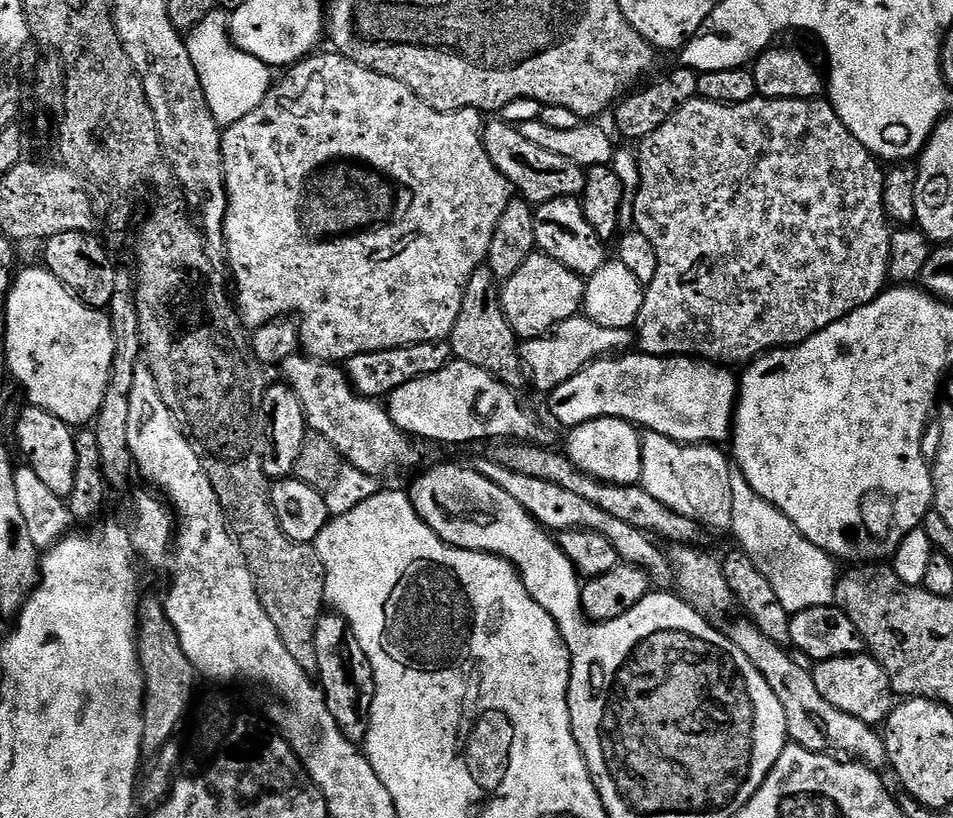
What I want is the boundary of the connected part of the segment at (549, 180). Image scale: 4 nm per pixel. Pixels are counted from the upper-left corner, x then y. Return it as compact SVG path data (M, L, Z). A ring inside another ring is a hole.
M500 118L489 119L492 121L489 124L487 121L483 125L484 149L486 154L490 154L490 162L494 162L496 169L508 179L509 184L523 199L535 206L550 202L554 198L579 197L584 190L585 169L581 168L579 164L570 162L570 158L562 158L562 154L550 154L550 150L542 150L542 146L534 146L534 142L522 138L519 127L513 126L511 128L506 121L496 119Z

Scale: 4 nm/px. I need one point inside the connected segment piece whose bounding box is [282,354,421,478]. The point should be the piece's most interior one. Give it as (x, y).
(361, 429)

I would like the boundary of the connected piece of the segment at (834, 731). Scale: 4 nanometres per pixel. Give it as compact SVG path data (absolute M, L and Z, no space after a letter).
M740 618L732 629L727 629L726 635L732 639L734 646L738 646L738 650L742 650L742 654L746 654L746 658L750 658L750 662L754 662L754 670L766 678L766 686L774 690L780 703L779 708L786 714L788 739L791 743L811 752L823 752L829 756L867 764L869 768L877 770L888 764L883 735L873 725L859 721L826 702L815 686L813 673L808 668L804 669L799 664L801 661L787 647L770 642L770 638L766 638L766 634L762 634L762 630L758 630L758 626L747 618Z

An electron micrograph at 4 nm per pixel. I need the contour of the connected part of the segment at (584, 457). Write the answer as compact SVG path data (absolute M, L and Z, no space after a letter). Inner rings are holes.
M598 418L576 428L567 429L566 454L578 470L586 470L588 476L611 484L639 484L642 474L641 433L635 424L618 418Z

